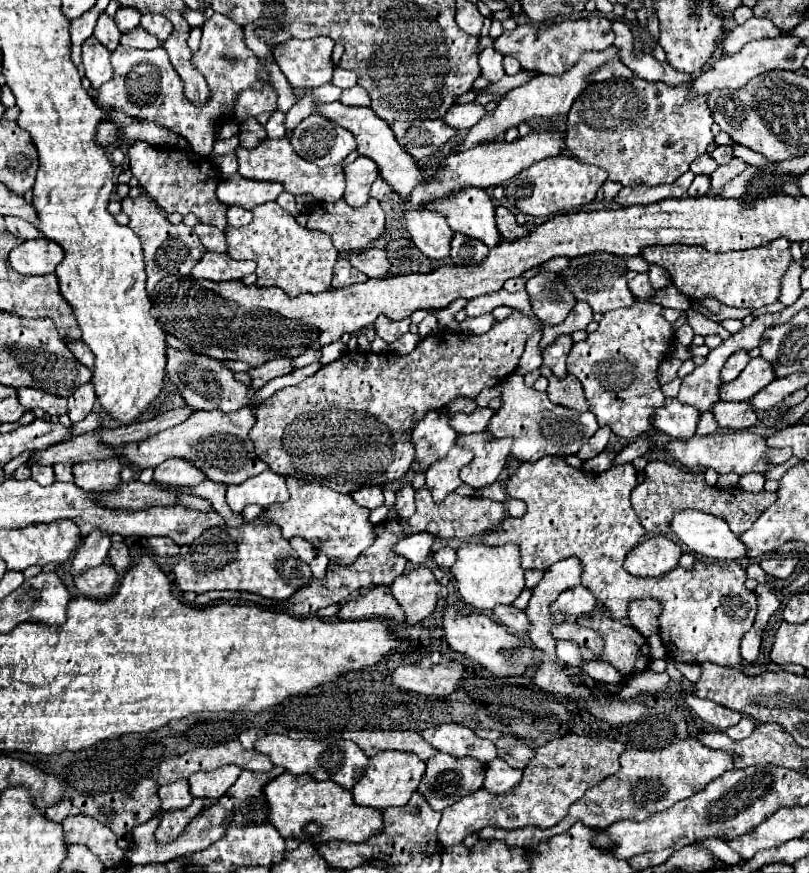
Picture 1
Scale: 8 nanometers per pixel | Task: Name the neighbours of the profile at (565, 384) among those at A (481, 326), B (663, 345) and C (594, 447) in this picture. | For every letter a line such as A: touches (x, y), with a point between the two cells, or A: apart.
A: apart
B: touches (582, 388)
C: apart

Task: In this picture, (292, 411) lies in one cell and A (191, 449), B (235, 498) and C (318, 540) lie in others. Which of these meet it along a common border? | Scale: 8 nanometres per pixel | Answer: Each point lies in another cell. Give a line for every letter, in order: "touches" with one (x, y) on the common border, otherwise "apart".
A: touches (252, 445)
B: touches (277, 473)
C: touches (319, 484)

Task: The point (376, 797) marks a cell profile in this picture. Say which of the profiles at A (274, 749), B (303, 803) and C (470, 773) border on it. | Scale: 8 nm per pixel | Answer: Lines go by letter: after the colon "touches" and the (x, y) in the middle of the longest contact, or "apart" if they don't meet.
A: touches (362, 774)
B: touches (361, 804)
C: touches (422, 775)

